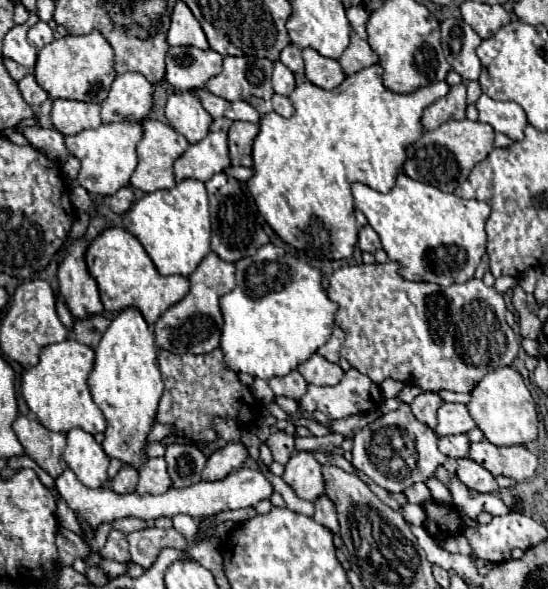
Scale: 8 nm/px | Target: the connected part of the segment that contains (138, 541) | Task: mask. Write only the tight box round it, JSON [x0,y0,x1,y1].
[128,525,188,569]

